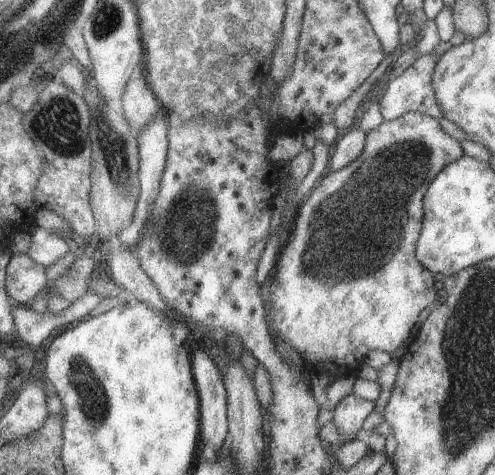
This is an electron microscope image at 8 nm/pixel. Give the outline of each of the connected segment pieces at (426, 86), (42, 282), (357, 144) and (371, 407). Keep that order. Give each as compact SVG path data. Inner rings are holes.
M433 52L417 58L400 76L393 78L387 84L384 94L377 100L381 106L381 114L384 121L393 121L404 113L419 112L432 118L439 119L443 116L435 90L432 86L432 73L436 66Z
M16 253L6 267L5 289L17 305L27 306L30 300L46 292L51 281L46 277L44 266L34 262L28 253Z
M356 126L350 132L344 133L344 136L333 143L331 148L328 172L337 171L348 166L364 150L366 142L366 133Z
M354 393L345 396L334 408L334 424L343 442L356 440L365 418L375 410L375 403L358 398Z

